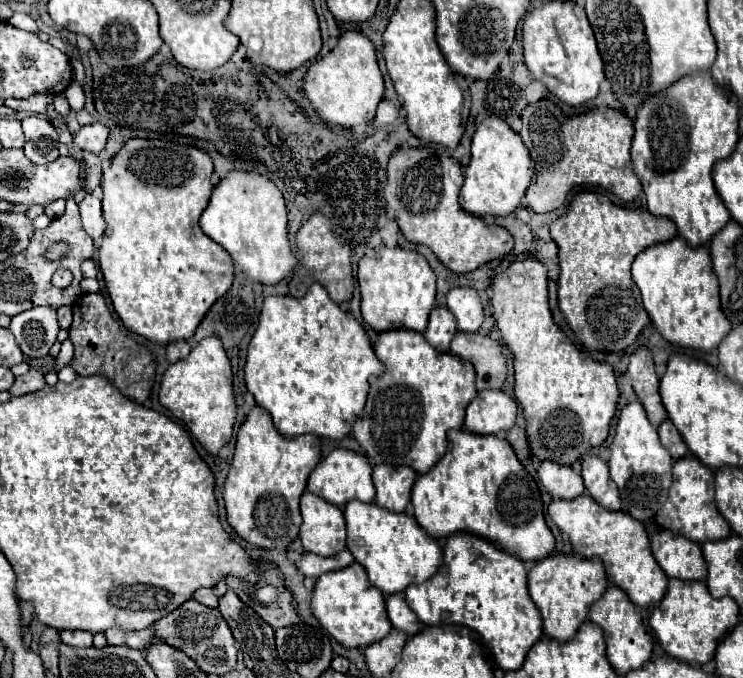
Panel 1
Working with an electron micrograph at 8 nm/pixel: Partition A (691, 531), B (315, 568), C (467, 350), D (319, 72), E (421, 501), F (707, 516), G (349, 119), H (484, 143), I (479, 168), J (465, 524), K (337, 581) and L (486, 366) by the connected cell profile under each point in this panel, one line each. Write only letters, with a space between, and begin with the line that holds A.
A F
B
C L
D G
E J
H I
K

